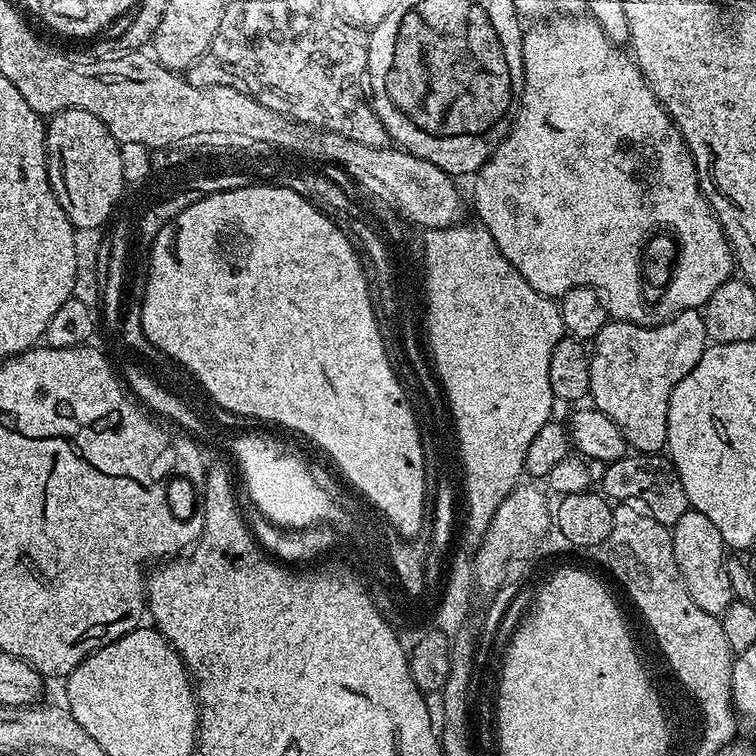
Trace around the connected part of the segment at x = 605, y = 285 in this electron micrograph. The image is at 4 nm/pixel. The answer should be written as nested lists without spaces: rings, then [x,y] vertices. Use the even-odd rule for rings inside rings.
[[[560,14],[547,22],[540,22],[537,28],[528,28],[524,33],[522,46],[522,66],[524,67],[524,89],[520,95],[520,105],[512,117],[512,128],[508,131],[494,154],[482,165],[478,173],[480,181],[472,192],[472,200],[476,203],[479,223],[483,224],[494,238],[498,250],[538,290],[543,296],[559,298],[566,290],[586,286],[600,293],[609,317],[614,320],[625,320],[631,324],[665,324],[680,312],[691,308],[703,309],[704,304],[722,286],[722,282],[733,279],[734,257],[732,247],[728,244],[726,234],[713,214],[704,192],[700,189],[700,179],[696,173],[696,163],[686,146],[686,142],[676,129],[668,111],[661,106],[658,98],[650,90],[646,78],[640,72],[635,59],[623,47],[617,46],[606,38],[602,26],[587,14]],[[636,248],[684,248],[684,256],[680,256],[680,272],[676,272],[676,280],[672,280],[672,288],[668,288],[668,296],[664,296],[664,304],[656,304],[656,308],[648,308],[644,300],[640,300],[640,284],[636,284]]]

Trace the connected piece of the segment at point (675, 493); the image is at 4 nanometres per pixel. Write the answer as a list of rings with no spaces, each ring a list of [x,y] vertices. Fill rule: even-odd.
[[[629,454],[618,458],[608,465],[602,481],[602,492],[616,504],[633,504],[659,524],[670,526],[690,510],[682,478],[671,459],[664,454]]]

